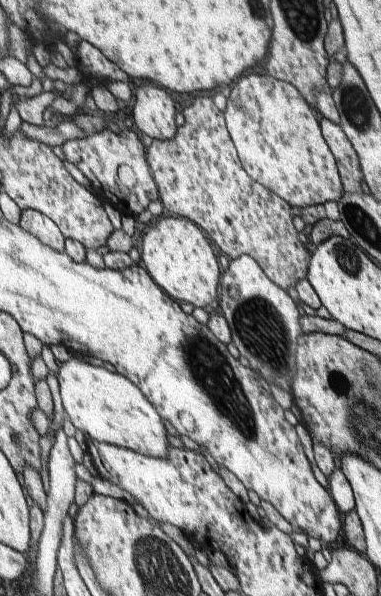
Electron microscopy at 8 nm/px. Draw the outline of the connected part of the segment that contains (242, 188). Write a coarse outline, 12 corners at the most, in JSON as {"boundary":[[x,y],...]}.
{"boundary":[[210,95],[148,151],[168,213],[278,287],[307,279],[291,205]]}

